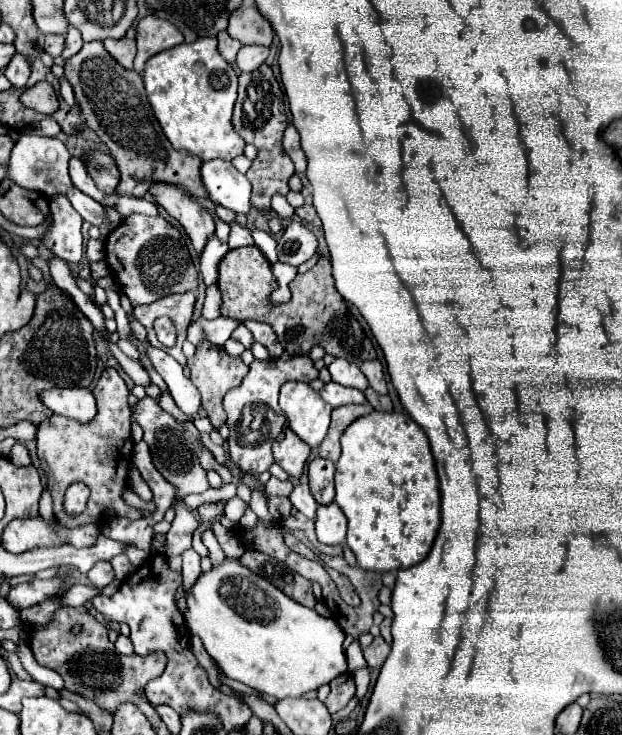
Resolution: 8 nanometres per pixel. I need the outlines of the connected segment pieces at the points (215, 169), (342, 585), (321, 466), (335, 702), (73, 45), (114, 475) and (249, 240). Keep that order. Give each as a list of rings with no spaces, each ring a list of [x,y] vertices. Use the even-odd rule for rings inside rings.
[[[221,159],[207,161],[201,167],[201,177],[215,203],[243,215],[251,211],[251,183],[231,163]]]
[[[325,567],[325,569],[327,569],[327,573],[331,575],[331,579],[335,581],[335,585],[337,585],[337,589],[339,589],[341,599],[343,599],[347,605],[357,607],[357,605],[359,605],[359,597],[357,597],[357,593],[355,593],[355,589],[353,589],[351,581],[349,581],[345,575],[341,575],[341,573],[337,573],[335,569],[331,569],[331,567]]]
[[[313,459],[307,467],[309,473],[309,489],[311,495],[319,505],[329,505],[335,499],[335,487],[333,487],[333,475],[335,475],[335,463],[329,459]]]
[[[343,673],[339,675],[339,679],[331,681],[331,693],[325,699],[325,705],[329,709],[329,713],[337,713],[339,709],[343,709],[355,695],[355,681],[351,673]]]
[[[69,27],[69,33],[65,37],[65,49],[63,49],[63,59],[69,59],[73,57],[79,49],[83,47],[83,39],[79,35],[79,29],[75,27]]]
[[[105,369],[103,375],[99,377],[97,385],[95,385],[95,389],[93,389],[93,393],[97,393],[97,415],[91,423],[75,423],[75,419],[51,415],[47,421],[43,421],[39,425],[39,431],[37,431],[37,451],[39,451],[39,457],[43,459],[43,465],[45,465],[47,487],[53,493],[53,511],[55,511],[57,521],[65,527],[75,527],[75,525],[99,521],[99,519],[103,519],[107,509],[113,509],[117,517],[127,517],[131,521],[141,517],[139,509],[129,507],[121,499],[121,491],[127,487],[127,471],[129,471],[129,463],[131,463],[129,459],[131,459],[131,449],[133,449],[133,443],[131,443],[131,409],[127,405],[129,389],[115,369]],[[75,481],[83,481],[91,489],[91,495],[89,495],[87,509],[81,515],[67,515],[67,511],[63,507],[63,497],[65,497],[65,489]]]
[[[236,222],[230,223],[230,234],[228,238],[229,247],[244,247],[254,245],[251,231]]]

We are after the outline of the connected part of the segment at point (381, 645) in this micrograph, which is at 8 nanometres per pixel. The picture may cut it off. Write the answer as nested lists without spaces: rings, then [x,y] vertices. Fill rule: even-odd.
[[[375,637],[363,655],[371,669],[381,669],[381,665],[385,663],[385,659],[389,655],[389,645],[383,641],[383,637]]]

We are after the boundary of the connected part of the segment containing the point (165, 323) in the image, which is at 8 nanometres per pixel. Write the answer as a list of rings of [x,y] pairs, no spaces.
[[[159,317],[155,321],[155,331],[157,331],[157,339],[165,347],[173,347],[177,343],[177,331],[175,331],[175,325],[169,317]]]

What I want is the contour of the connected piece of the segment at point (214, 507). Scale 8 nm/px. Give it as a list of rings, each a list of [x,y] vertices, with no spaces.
[[[205,503],[205,505],[201,505],[197,511],[199,511],[201,521],[211,521],[211,519],[215,519],[219,513],[223,513],[223,503]]]

